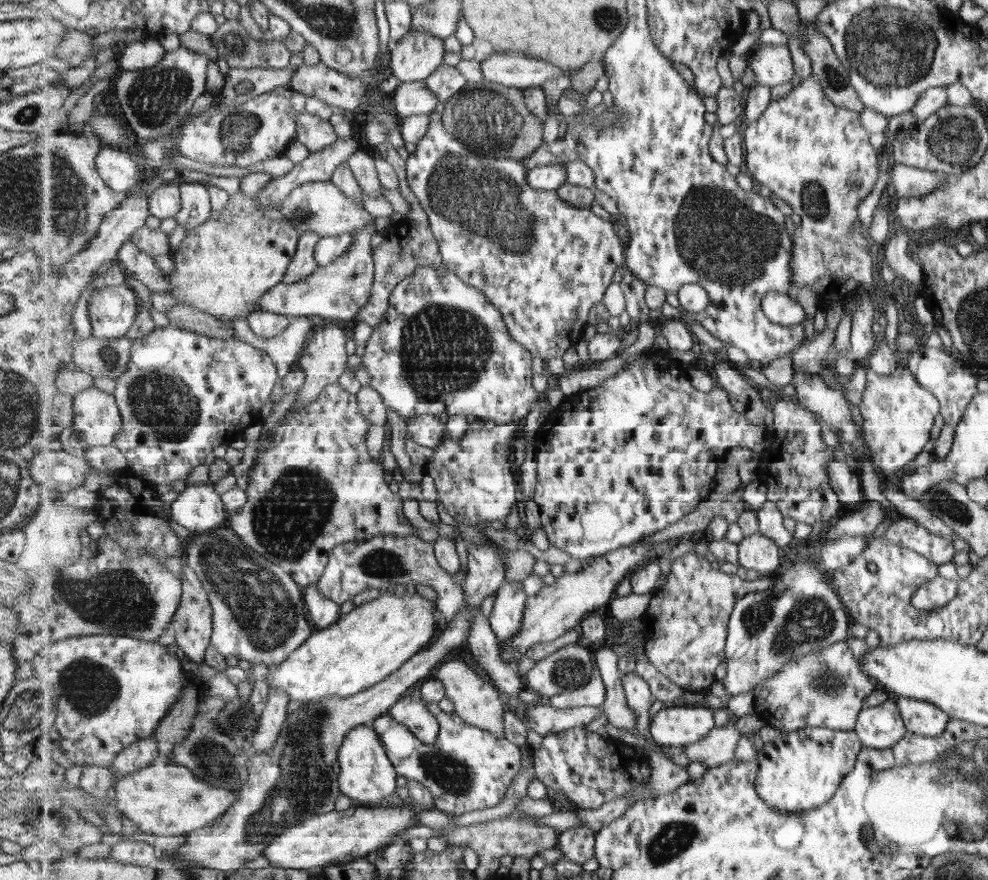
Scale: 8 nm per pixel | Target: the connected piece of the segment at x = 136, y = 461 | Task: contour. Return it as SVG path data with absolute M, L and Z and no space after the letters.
M156 327L153 332L142 338L133 340L131 362L129 368L123 376L119 376L115 381L114 395L119 404L121 415L123 415L123 428L117 434L113 446L127 457L130 471L137 477L147 480L153 485L171 485L175 480L186 481L193 468L197 468L199 464L205 464L205 458L217 448L217 446L228 445L233 440L241 440L245 436L245 430L253 425L263 422L262 409L269 404L269 396L277 384L277 366L273 362L271 355L267 352L253 348L249 344L240 342L238 339L230 339L229 341L213 340L207 336L199 336L195 332L189 330L181 330L181 328Z

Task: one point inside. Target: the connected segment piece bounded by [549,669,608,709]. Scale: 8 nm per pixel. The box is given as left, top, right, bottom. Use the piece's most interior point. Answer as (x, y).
(594, 694)

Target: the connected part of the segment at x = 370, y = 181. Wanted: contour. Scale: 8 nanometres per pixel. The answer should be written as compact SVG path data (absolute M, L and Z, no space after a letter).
M357 151L350 156L348 161L351 171L359 181L360 188L366 192L367 196L375 199L382 198L378 189L380 186L383 187L383 184L381 184L374 154L369 155L363 151Z

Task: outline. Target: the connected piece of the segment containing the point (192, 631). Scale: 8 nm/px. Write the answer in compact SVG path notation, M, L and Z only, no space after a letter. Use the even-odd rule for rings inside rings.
M182 561L182 563L182 600L180 601L180 607L177 609L177 612L173 617L172 628L175 632L175 642L179 647L180 655L187 656L189 659L201 665L202 663L206 663L205 657L209 645L212 642L212 620L214 615L213 606L209 600L209 592L207 592L205 584L201 582L201 578L195 572L195 569L185 564L185 561Z

